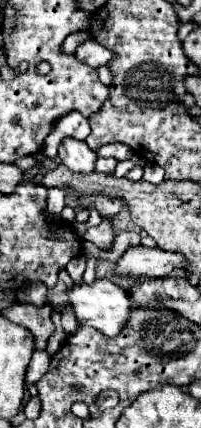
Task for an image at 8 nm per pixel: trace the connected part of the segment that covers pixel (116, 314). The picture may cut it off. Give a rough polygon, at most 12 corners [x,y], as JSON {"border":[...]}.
{"border":[[111,280],[75,284],[47,296],[81,326],[117,336],[129,316],[129,294]]}

